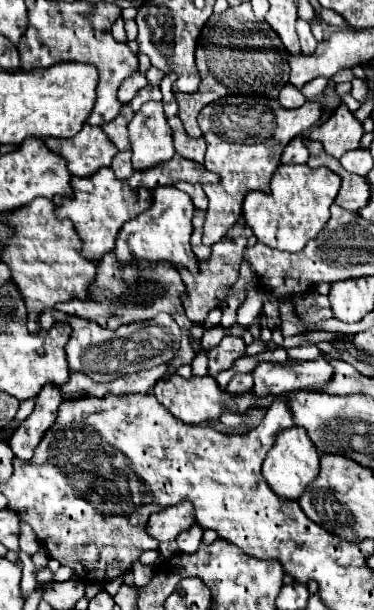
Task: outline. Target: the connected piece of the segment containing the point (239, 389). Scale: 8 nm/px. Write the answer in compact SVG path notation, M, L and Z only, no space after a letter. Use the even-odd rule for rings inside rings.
M238 374L238 376L234 376L228 382L226 390L230 390L230 394L246 394L246 392L250 392L252 390L252 376L250 374Z

